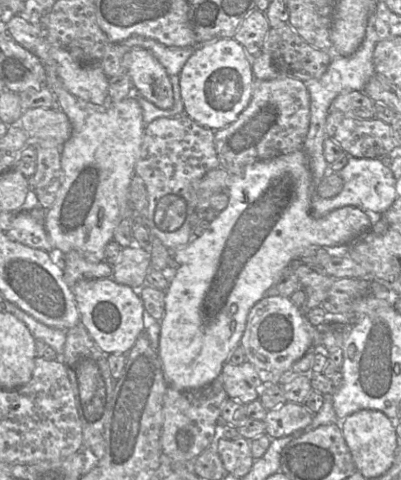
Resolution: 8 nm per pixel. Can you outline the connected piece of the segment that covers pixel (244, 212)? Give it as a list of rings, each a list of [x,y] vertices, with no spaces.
[[[303,149],[296,150],[289,154],[279,155],[268,160],[257,161],[245,166],[242,173],[230,176],[226,191],[229,199],[227,207],[219,212],[218,216],[212,222],[209,222],[208,228],[202,235],[192,238],[186,246],[176,249],[174,257],[177,264],[176,274],[169,283],[168,289],[165,291],[165,314],[160,321],[161,329],[158,355],[162,363],[165,379],[169,387],[175,389],[199,388],[211,383],[220,376],[224,364],[228,361],[233,350],[240,344],[241,337],[245,330],[247,316],[251,308],[260,301],[265,296],[266,291],[275,284],[281,271],[289,266],[293,260],[299,260],[301,253],[305,249],[310,246],[338,247],[348,245],[364,233],[372,231],[374,225],[365,212],[353,206],[344,206],[332,210],[320,218],[312,216],[311,198],[314,194],[314,185],[309,160]]]

